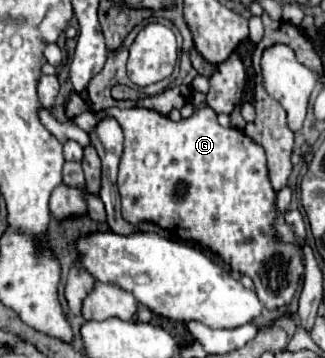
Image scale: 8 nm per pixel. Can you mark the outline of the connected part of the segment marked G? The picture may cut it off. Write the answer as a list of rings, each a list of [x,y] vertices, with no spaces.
[[[201,107],[195,111],[193,117],[181,119],[179,123],[171,121],[169,117],[151,111],[151,109],[107,109],[99,113],[81,113],[73,117],[73,123],[83,131],[91,131],[97,125],[101,115],[115,117],[125,133],[125,151],[119,163],[119,195],[121,195],[121,209],[123,219],[137,225],[141,221],[157,223],[159,227],[167,229],[175,237],[183,241],[193,241],[205,249],[217,253],[233,271],[247,275],[255,283],[255,293],[261,299],[263,307],[275,311],[279,307],[287,307],[295,293],[303,287],[303,255],[301,255],[301,241],[285,243],[277,239],[273,231],[275,223],[275,199],[277,193],[273,191],[267,165],[265,165],[265,151],[251,141],[243,131],[231,127],[225,129],[217,123],[217,113],[211,107]]]

